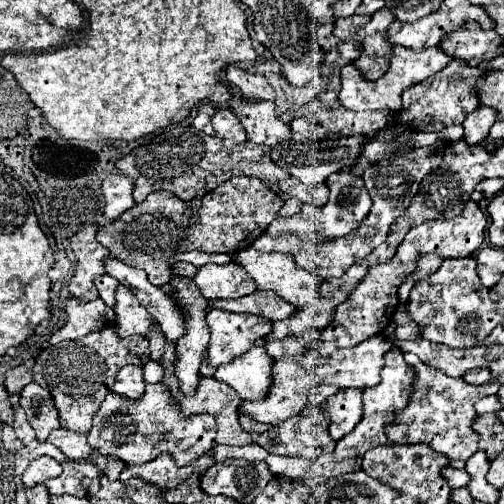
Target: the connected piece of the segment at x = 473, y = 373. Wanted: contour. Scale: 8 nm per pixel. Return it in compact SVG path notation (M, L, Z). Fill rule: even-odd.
M471 369L471 371L467 371L463 375L463 379L467 383L471 383L471 385L483 385L483 383L487 383L491 379L491 373L487 369Z

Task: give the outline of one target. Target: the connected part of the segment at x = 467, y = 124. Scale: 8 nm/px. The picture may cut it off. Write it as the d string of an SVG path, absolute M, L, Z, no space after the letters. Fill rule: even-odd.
M481 105L477 107L471 115L467 115L467 119L463 121L463 127L465 127L465 141L475 145L479 141L483 141L491 129L491 125L495 123L497 119L497 111L487 107L487 105Z

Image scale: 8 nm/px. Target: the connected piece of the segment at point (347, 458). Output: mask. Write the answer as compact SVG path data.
M397 347L387 351L385 365L381 369L381 383L375 387L363 389L363 419L359 421L359 425L355 425L355 429L349 435L345 435L341 441L337 441L335 451L327 453L323 457L317 457L313 461L313 467L307 473L307 477L301 479L303 483L307 483L309 487L317 487L319 483L323 483L323 479L343 475L347 471L355 471L355 469L359 469L359 463L367 449L371 449L375 445L389 445L383 427L385 427L387 419L391 419L393 411L407 405L407 399L411 395L411 383L415 379L415 375L407 375L405 371L407 371L407 363L403 359L403 353Z

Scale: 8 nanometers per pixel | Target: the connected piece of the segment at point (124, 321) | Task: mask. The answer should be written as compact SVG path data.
M119 285L115 291L115 313L117 313L117 325L119 325L119 335L129 337L129 335L149 335L155 327L157 321L153 315L149 315L149 311L141 305L141 301L135 297L135 293L125 287Z

